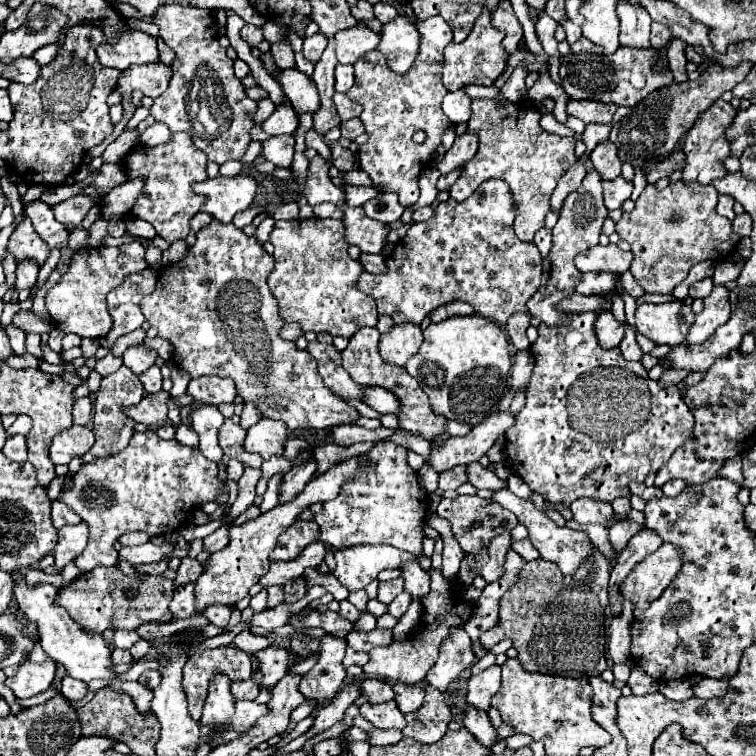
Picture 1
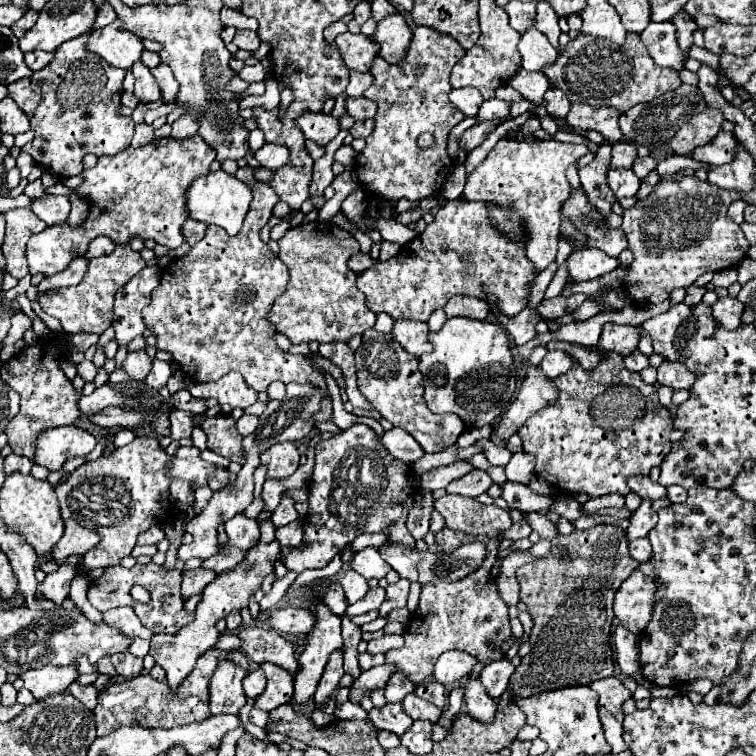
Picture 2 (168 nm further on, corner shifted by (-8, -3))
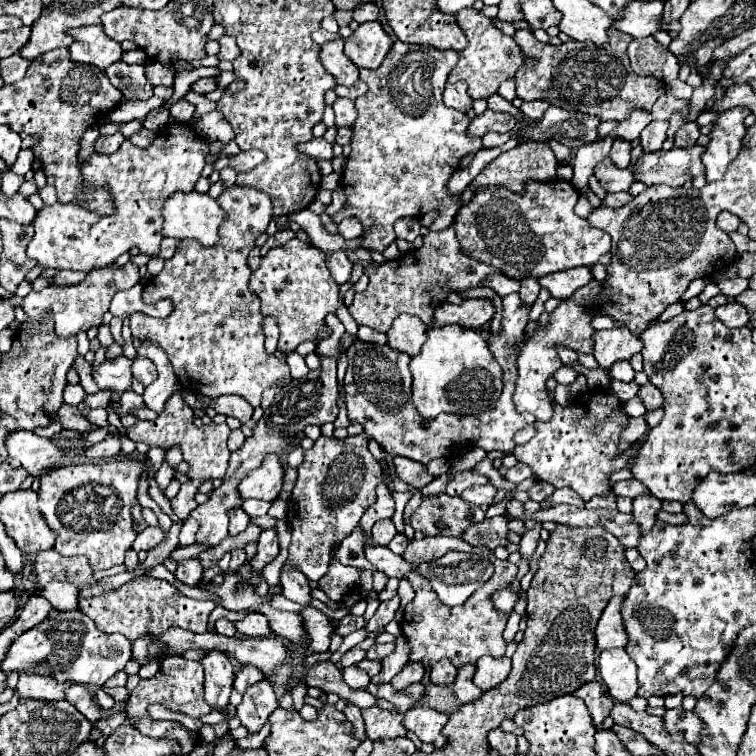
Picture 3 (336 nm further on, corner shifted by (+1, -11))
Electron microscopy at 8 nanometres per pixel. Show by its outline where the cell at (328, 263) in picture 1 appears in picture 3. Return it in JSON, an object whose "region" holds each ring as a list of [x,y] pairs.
{"region":[[[291,239],[289,243],[271,249],[263,257],[259,269],[251,275],[249,289],[261,299],[261,313],[277,319],[281,329],[281,353],[295,351],[303,341],[315,341],[315,333],[325,327],[325,315],[343,303],[339,299],[339,285],[325,265],[325,253],[301,239]]]}

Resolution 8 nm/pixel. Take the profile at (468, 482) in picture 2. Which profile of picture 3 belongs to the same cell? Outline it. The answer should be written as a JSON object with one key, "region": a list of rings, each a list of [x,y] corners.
{"region":[[[487,483],[487,485],[479,485],[479,487],[471,487],[471,489],[463,491],[461,497],[467,499],[469,503],[481,507],[481,505],[491,505],[495,493],[497,493],[497,489],[491,483]]]}

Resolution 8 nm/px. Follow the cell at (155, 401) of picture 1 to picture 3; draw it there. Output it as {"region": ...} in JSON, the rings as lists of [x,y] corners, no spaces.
{"region":[[[63,403],[57,411],[57,415],[53,415],[53,423],[61,423],[65,429],[75,429],[81,435],[85,435],[87,431],[91,431],[93,427],[89,425],[89,421],[79,413],[77,407]]]}

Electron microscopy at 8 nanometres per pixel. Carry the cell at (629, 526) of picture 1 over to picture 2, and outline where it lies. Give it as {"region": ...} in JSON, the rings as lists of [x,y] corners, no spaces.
{"region":[[[644,499],[642,505],[632,513],[630,527],[626,529],[628,541],[634,541],[638,537],[646,537],[648,531],[656,525],[656,521],[658,521],[658,515],[656,515],[656,511],[650,509],[650,499]]]}

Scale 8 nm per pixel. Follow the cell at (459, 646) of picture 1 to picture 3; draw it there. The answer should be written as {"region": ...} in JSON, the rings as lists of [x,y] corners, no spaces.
{"region":[[[441,659],[429,669],[431,683],[435,683],[435,685],[449,685],[449,683],[453,683],[455,675],[457,675],[457,667],[453,667],[453,663],[449,659]]]}

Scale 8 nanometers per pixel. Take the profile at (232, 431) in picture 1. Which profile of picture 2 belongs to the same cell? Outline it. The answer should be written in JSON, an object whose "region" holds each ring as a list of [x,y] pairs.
{"region":[[[216,415],[202,423],[202,429],[208,435],[208,449],[228,457],[230,461],[244,463],[246,455],[242,455],[242,435],[236,429],[236,421],[230,415]]]}

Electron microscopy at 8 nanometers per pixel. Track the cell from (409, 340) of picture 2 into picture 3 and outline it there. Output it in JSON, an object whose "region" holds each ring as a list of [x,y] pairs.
{"region":[[[399,315],[387,331],[389,345],[407,355],[417,355],[427,339],[427,325],[413,315]]]}

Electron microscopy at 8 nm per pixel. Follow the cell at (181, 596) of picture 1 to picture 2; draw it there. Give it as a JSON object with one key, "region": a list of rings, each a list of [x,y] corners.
{"region":[[[194,569],[182,575],[182,597],[188,601],[190,595],[200,595],[202,589],[216,577],[214,571],[204,571],[204,569]]]}

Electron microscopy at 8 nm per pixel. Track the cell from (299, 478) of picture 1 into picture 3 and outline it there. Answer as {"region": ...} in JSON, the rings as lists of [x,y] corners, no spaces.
{"region":[[[265,529],[261,531],[259,543],[257,543],[257,553],[255,557],[249,561],[249,565],[257,571],[261,571],[267,563],[271,563],[275,557],[279,555],[279,543],[277,543],[277,535],[275,529]]]}

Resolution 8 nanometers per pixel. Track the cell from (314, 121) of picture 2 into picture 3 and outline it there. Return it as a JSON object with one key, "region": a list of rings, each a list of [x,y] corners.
{"region":[[[323,137],[321,139],[311,139],[309,143],[299,145],[301,153],[307,153],[313,159],[333,159],[333,145],[327,143]]]}

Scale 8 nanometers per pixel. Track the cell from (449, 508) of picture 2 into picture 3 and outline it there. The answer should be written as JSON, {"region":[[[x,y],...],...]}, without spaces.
{"region":[[[439,493],[439,495],[431,495],[431,497],[423,497],[421,499],[421,505],[413,511],[409,523],[415,531],[421,531],[423,535],[455,535],[459,537],[471,523],[479,523],[485,519],[485,513],[473,505],[473,503],[467,503],[465,499],[461,497],[449,497],[445,493]]]}

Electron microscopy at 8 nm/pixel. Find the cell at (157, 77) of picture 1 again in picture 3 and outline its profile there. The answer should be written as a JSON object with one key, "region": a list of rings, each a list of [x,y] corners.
{"region":[[[149,61],[145,65],[145,69],[147,69],[147,79],[153,85],[167,85],[167,87],[171,87],[173,81],[175,81],[175,67],[165,67],[163,63]]]}

